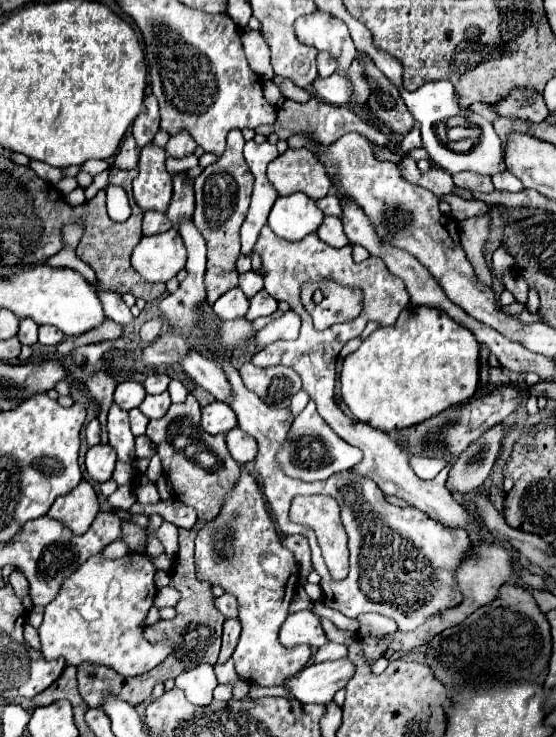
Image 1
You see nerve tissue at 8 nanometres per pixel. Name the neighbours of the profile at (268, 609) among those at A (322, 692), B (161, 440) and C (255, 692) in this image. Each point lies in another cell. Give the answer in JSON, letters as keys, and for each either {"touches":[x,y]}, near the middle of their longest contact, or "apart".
{"A":{"touches":[295,673]},"B":{"touches":[227,495]},"C":{"touches":[265,686]}}

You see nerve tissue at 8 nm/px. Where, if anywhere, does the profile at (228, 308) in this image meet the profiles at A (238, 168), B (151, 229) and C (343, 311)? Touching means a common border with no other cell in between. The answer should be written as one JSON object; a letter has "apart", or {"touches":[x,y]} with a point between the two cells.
{"A":{"touches":[222,294]},"B":"apart","C":"apart"}

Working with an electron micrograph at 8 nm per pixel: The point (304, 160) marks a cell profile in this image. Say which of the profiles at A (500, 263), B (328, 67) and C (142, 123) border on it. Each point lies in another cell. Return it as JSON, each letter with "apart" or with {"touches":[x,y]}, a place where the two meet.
{"A":"apart","B":"apart","C":"apart"}

